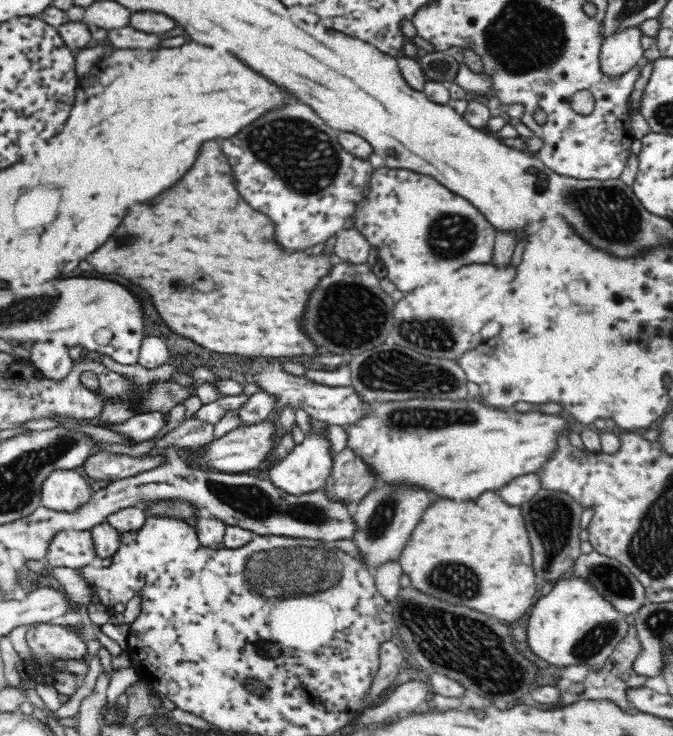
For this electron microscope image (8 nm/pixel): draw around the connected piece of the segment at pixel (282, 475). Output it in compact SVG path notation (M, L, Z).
M321 434L305 436L302 444L296 445L288 456L281 458L281 461L268 471L269 482L279 488L281 493L291 496L312 494L325 486L330 468L333 466L333 458L329 441L325 440Z

